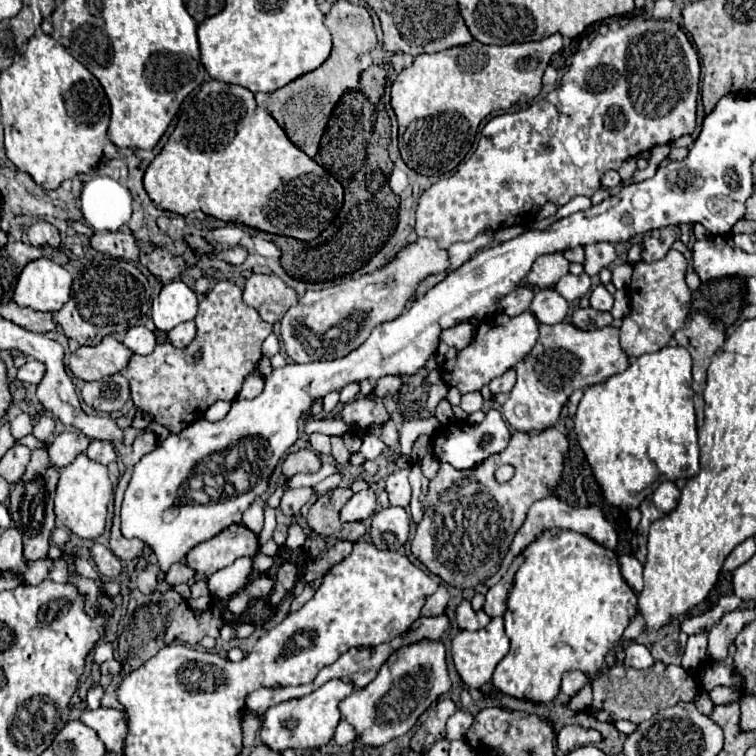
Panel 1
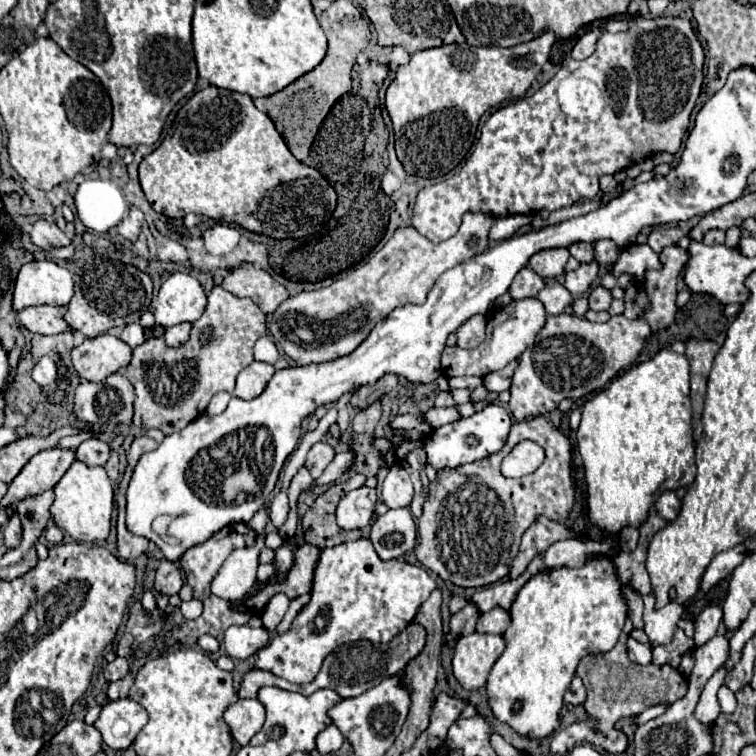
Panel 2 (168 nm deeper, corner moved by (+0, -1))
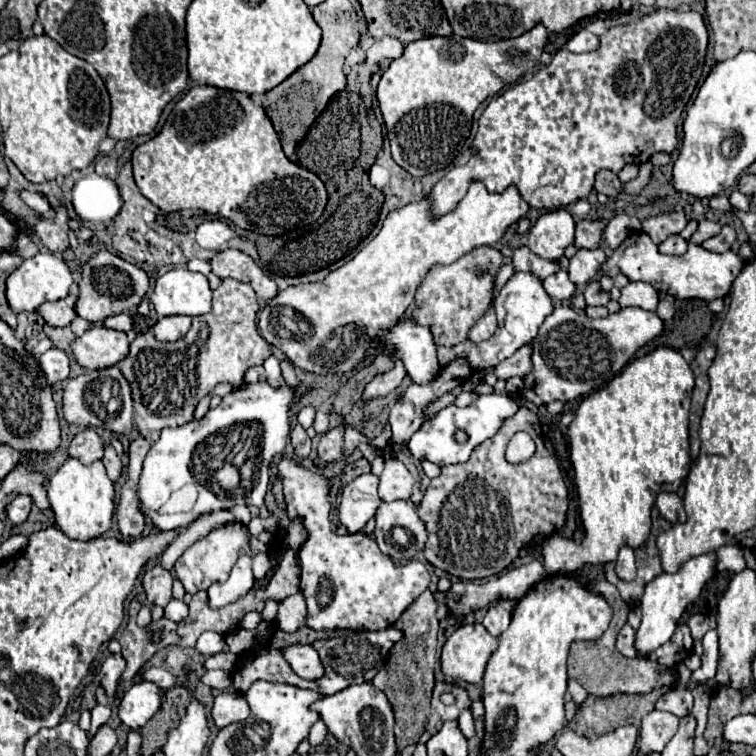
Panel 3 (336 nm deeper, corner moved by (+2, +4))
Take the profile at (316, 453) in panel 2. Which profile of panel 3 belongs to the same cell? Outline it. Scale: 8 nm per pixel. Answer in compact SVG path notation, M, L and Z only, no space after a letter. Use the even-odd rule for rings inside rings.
M344 424L322 434L318 444L318 456L324 462L334 462L342 456L342 448L344 448Z

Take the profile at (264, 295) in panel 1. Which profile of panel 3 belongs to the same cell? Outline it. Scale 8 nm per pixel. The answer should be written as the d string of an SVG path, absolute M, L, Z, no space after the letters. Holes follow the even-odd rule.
M222 250L216 252L214 258L210 260L212 272L220 278L234 278L240 282L246 282L254 288L256 296L260 300L272 300L276 296L276 282L270 280L258 264L244 252L240 250Z

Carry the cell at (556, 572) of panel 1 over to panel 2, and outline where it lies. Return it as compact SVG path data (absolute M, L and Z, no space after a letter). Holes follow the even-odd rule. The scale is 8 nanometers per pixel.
M608 555L590 557L582 567L568 569L568 567L554 567L534 575L518 593L510 609L510 627L504 633L506 649L496 661L490 671L486 691L488 703L496 719L508 723L520 735L530 737L546 737L560 727L560 709L562 697L568 689L576 667L582 657L608 653L626 623L628 605L622 595L622 585L616 575L614 561Z

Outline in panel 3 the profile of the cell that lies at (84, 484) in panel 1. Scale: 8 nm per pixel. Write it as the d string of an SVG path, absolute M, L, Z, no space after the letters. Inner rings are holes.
M68 458L58 472L50 478L46 484L48 490L48 502L52 506L56 526L72 538L72 540L94 540L102 536L110 524L112 524L112 514L114 514L114 484L108 478L102 462L92 462L90 466L84 466L76 458Z

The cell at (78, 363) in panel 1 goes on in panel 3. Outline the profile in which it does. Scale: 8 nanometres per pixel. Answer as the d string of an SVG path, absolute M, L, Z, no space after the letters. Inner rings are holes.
M92 326L72 344L76 362L86 370L100 370L118 364L128 356L126 332L106 326Z

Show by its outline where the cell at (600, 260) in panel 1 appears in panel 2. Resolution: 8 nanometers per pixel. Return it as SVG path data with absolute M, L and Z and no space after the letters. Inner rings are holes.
M608 239L594 243L594 261L598 265L612 265L620 255L620 247Z

